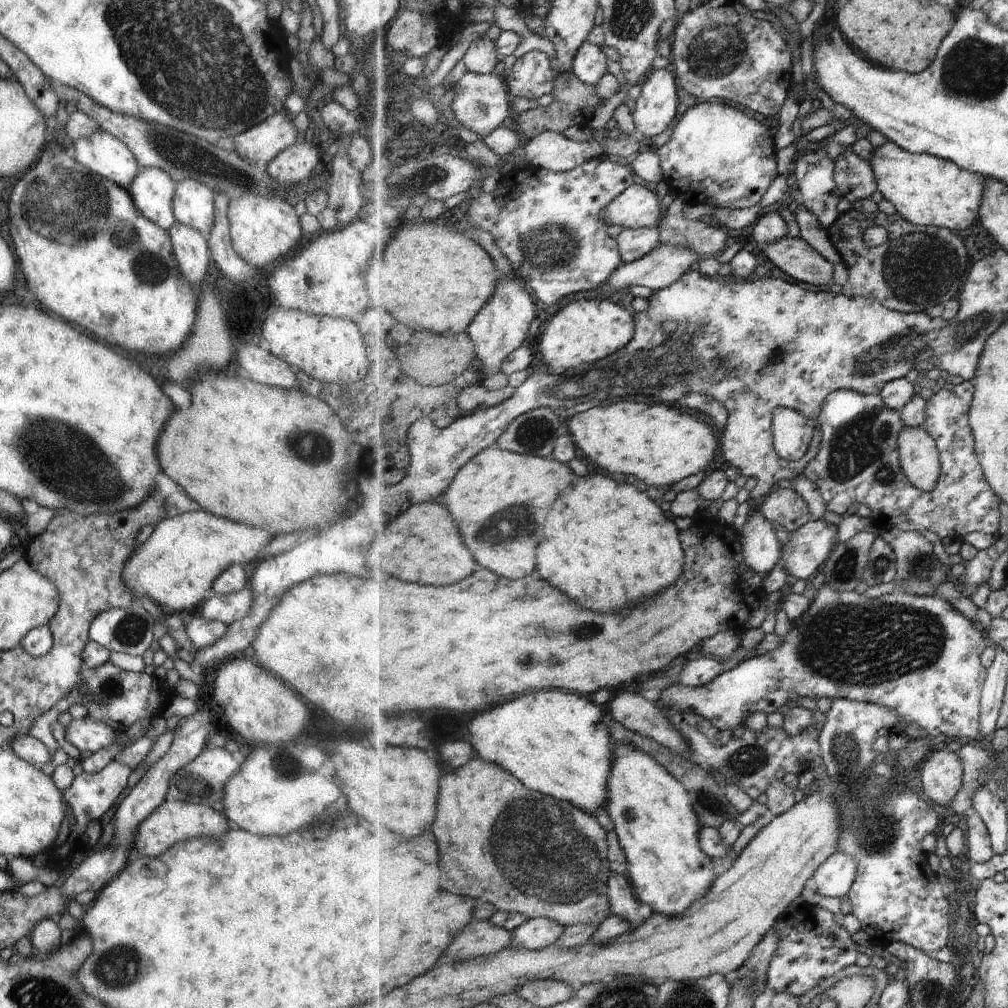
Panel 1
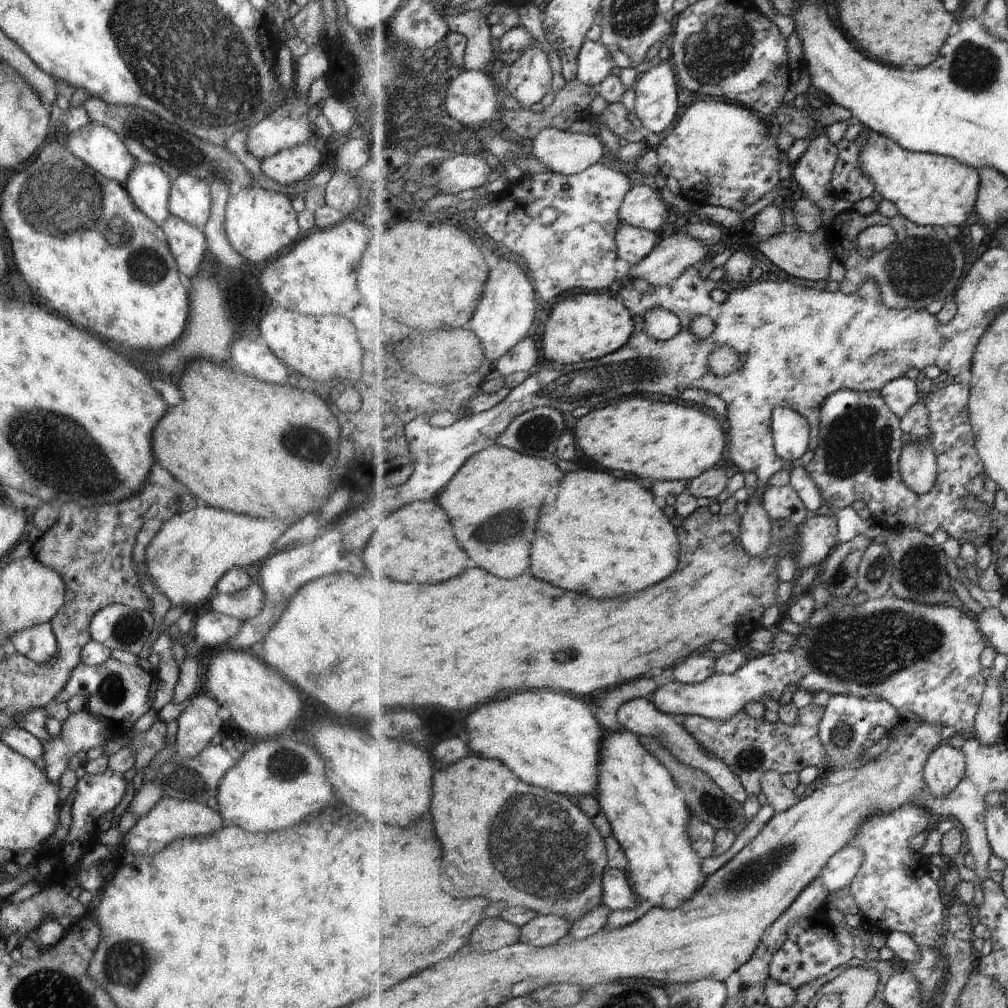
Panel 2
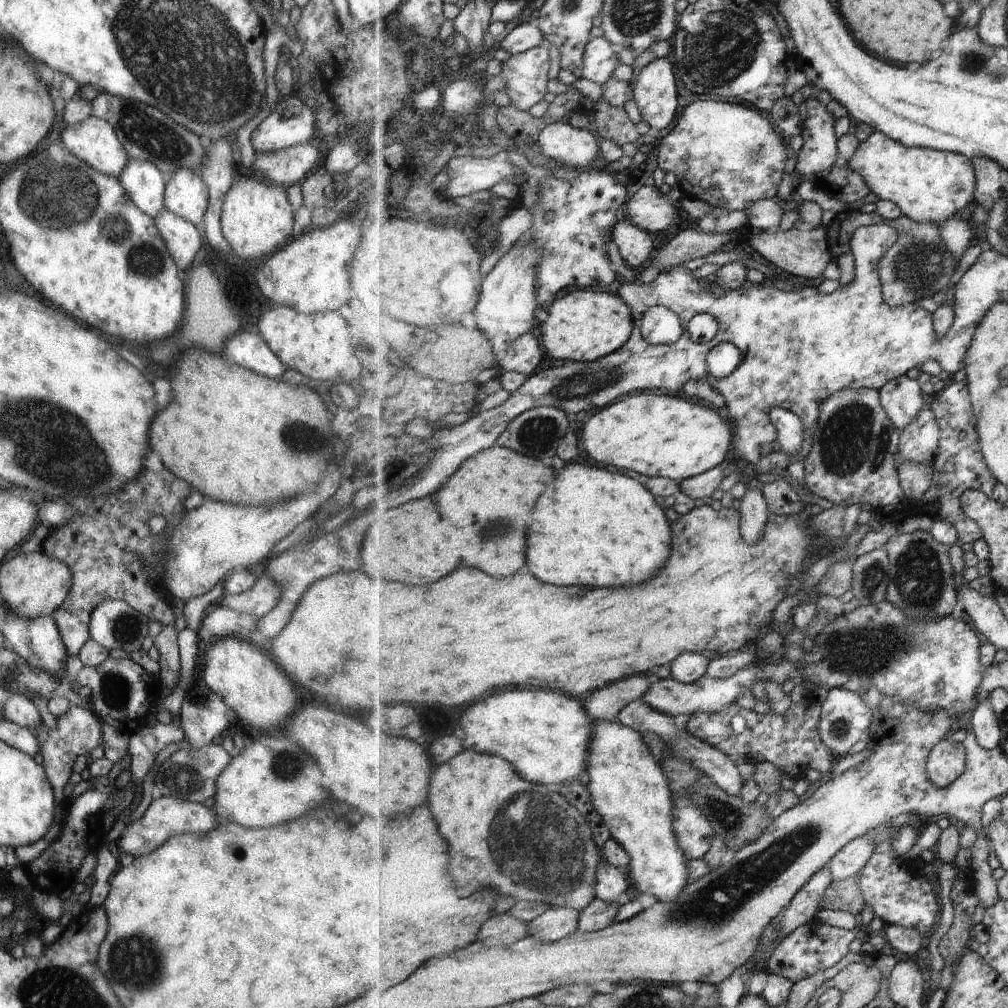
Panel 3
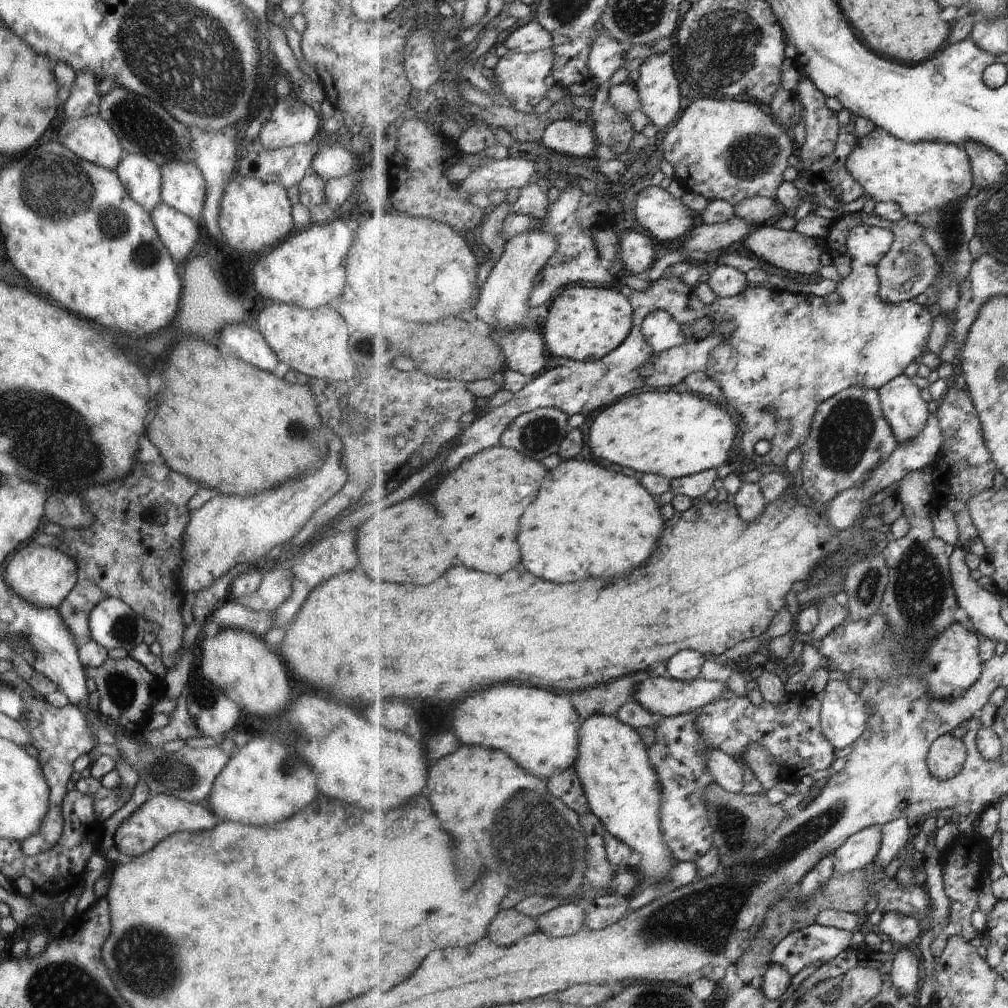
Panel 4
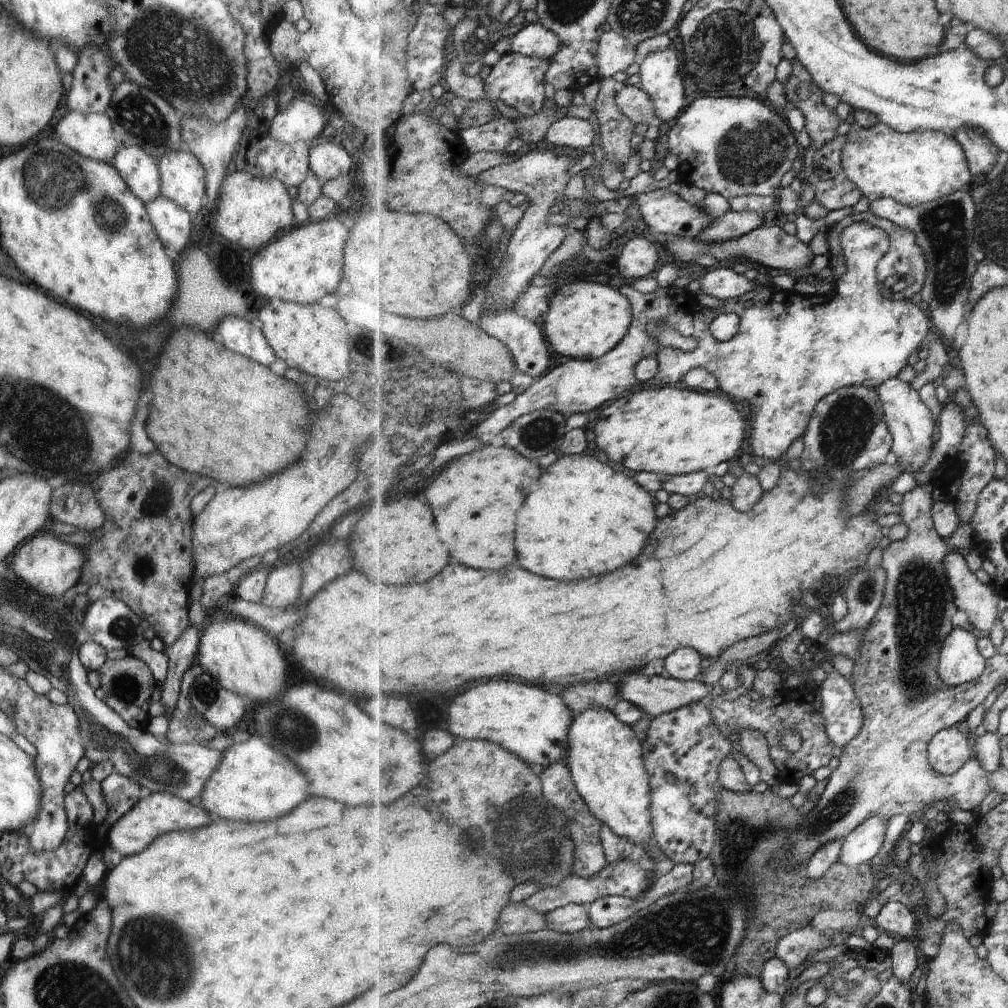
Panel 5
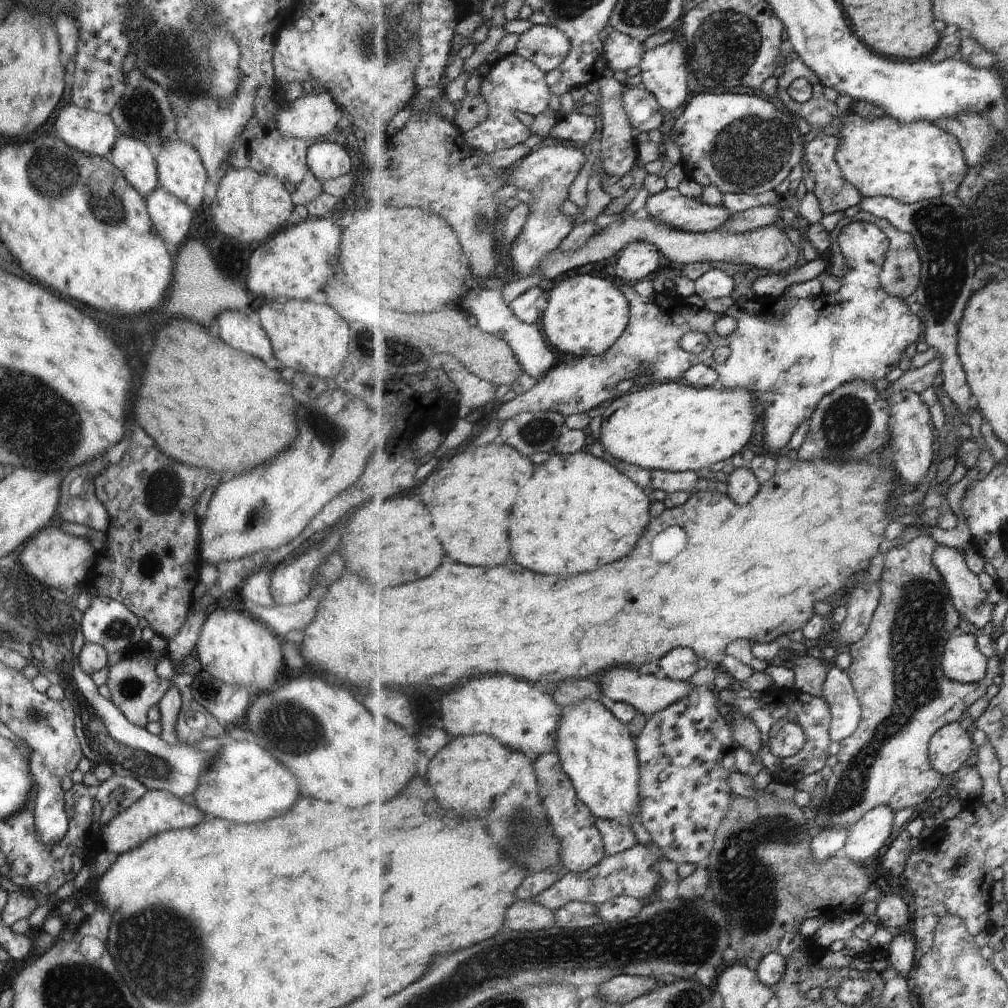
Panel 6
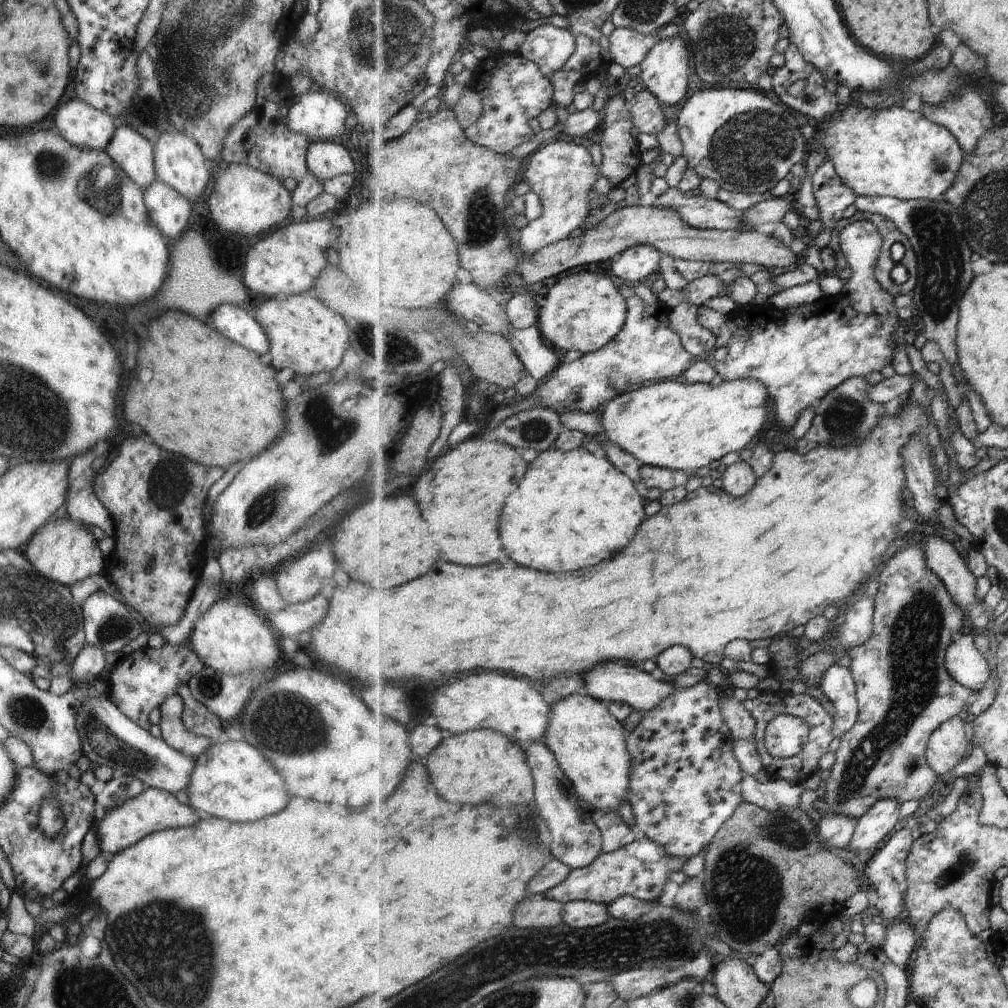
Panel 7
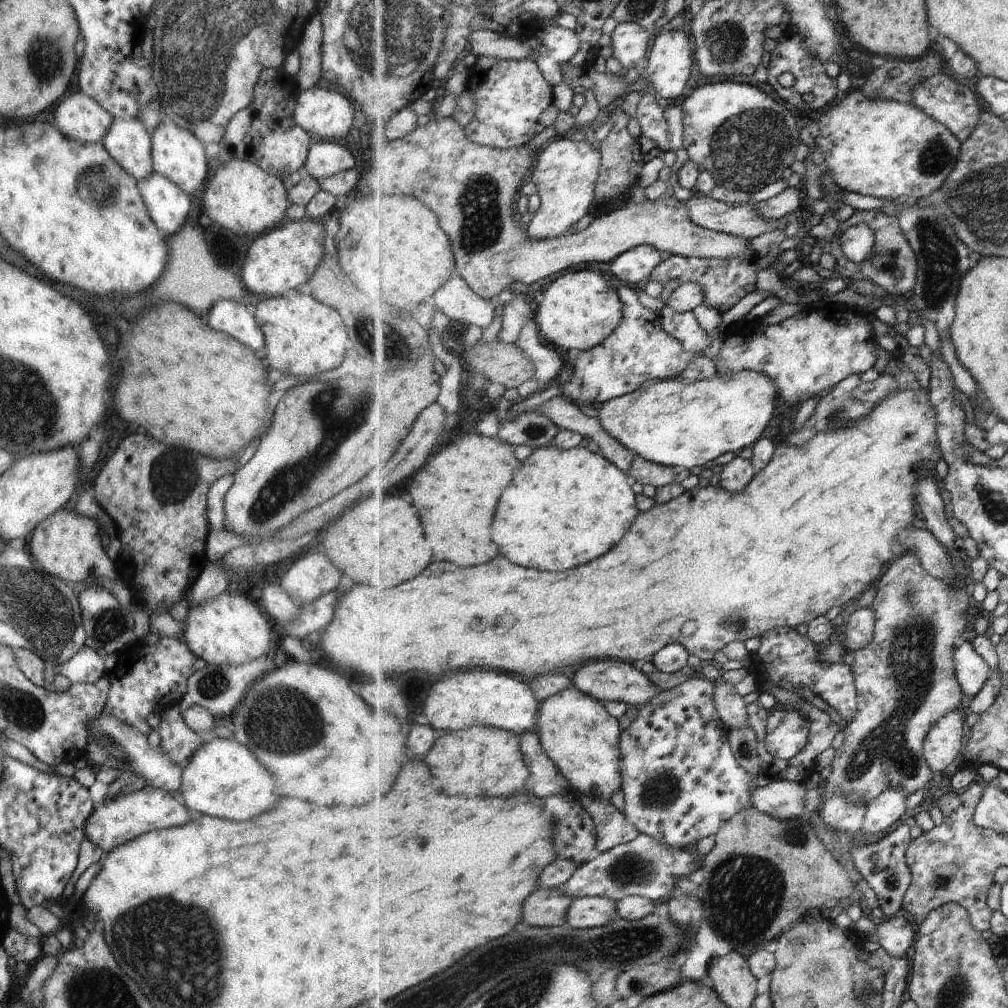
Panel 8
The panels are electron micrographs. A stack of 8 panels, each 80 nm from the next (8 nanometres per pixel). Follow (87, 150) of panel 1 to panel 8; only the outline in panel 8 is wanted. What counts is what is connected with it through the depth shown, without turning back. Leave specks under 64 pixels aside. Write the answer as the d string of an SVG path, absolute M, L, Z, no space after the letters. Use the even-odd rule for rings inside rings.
M76 93L54 108L54 125L66 138L84 144L100 144L113 124L113 117L90 96Z

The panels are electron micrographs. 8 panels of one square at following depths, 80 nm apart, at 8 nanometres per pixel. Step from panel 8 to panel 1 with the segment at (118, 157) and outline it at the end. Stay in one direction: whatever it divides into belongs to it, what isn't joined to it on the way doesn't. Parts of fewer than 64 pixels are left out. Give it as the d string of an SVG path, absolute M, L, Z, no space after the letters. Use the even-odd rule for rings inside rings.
M157 167L142 168L126 190L147 220L169 231L176 221L172 205L176 183L164 170Z

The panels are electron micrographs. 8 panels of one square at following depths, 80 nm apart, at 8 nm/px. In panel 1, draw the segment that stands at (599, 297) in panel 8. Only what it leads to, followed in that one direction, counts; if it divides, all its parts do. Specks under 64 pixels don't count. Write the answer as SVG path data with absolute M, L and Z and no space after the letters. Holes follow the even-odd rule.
M584 300L572 302L556 313L539 344L547 364L554 368L572 370L596 364L622 351L634 340L637 321L626 302Z

